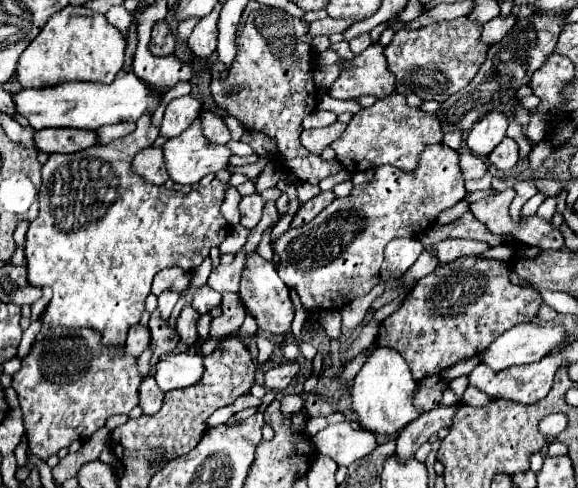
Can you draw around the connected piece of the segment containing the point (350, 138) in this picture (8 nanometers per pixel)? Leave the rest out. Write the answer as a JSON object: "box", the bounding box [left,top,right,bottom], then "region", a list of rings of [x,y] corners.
{"box":[330,93,444,175],"region":[[[390,93],[388,97],[378,99],[372,107],[352,115],[342,137],[336,139],[330,147],[336,151],[336,159],[350,175],[380,165],[394,165],[398,169],[412,171],[418,165],[418,153],[426,145],[442,143],[442,137],[444,131],[436,115],[410,107],[404,95]]]}

